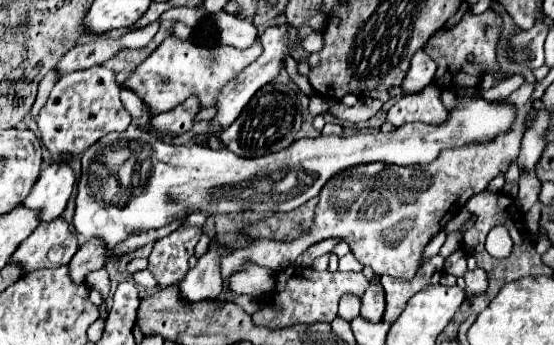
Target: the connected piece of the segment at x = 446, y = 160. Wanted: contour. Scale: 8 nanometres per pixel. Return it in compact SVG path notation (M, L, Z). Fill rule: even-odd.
M523 83L507 99L499 99L515 105L517 117L509 127L509 131L497 135L493 141L443 149L439 157L427 167L363 163L337 173L337 177L331 177L319 193L319 205L315 207L313 227L309 231L301 233L293 241L283 241L283 243L269 241L269 239L255 239L253 245L235 249L233 253L221 257L221 277L225 289L215 299L215 305L221 307L227 301L229 277L241 271L247 261L259 261L261 267L273 271L285 269L285 265L293 265L297 255L301 255L307 247L329 237L345 241L351 247L351 253L357 257L357 261L361 261L367 267L373 267L377 275L413 279L423 263L425 245L439 231L445 229L447 221L453 219L465 207L469 197L485 191L489 181L499 173L505 173L509 163L517 159L521 137L523 137L523 121L527 111L531 109L533 89L535 83L531 85Z

